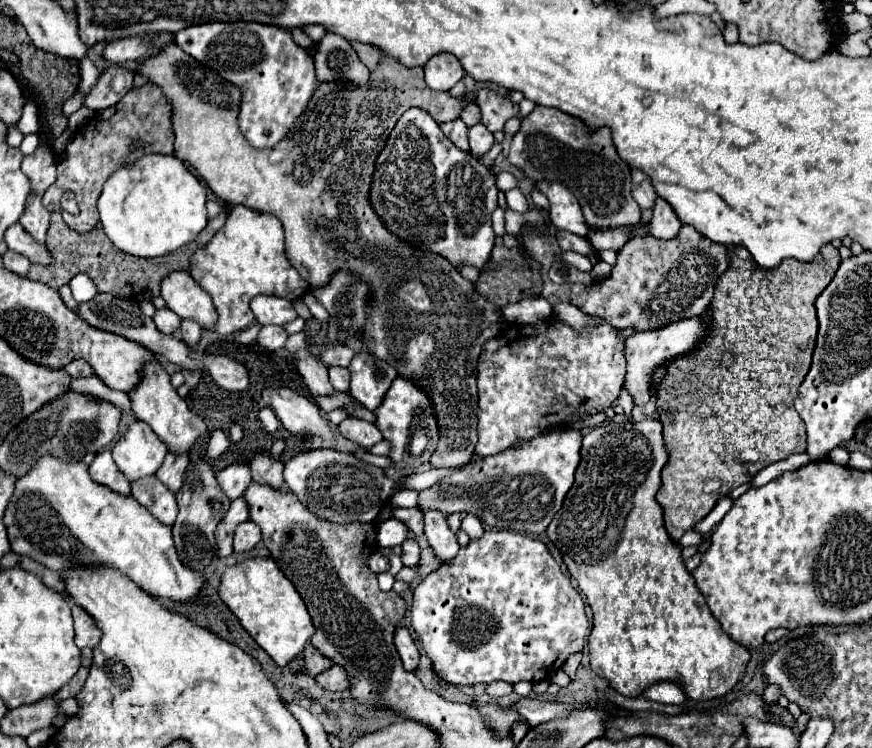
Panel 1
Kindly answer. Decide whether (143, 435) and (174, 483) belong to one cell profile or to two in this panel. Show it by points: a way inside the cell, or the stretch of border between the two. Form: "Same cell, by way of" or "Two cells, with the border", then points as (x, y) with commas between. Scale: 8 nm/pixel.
Two cells, with the border (155, 475), (156, 471), (158, 471), (158, 469), (162, 466), (162, 463), (164, 462), (164, 459), (166, 458), (166, 455), (168, 454), (169, 450)

